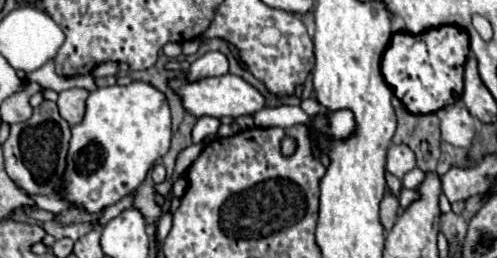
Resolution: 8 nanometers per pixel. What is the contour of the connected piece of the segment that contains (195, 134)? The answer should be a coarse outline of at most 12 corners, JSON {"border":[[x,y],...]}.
{"border":[[200,117],[192,129],[192,143],[216,135],[220,119]]}

